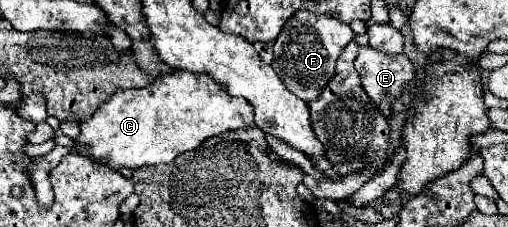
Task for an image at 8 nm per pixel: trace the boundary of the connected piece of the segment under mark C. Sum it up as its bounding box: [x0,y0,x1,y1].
[78,70,254,168]

